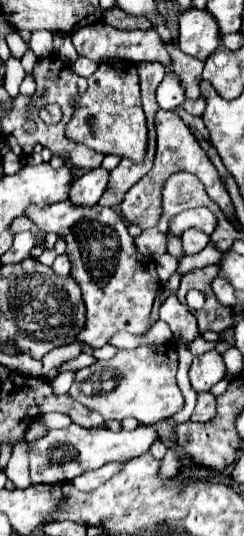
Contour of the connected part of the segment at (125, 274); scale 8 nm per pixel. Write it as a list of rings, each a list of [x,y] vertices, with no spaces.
[[[70,200],[52,204],[44,212],[28,208],[30,220],[44,232],[56,234],[66,242],[66,254],[70,258],[70,276],[78,282],[82,290],[82,300],[86,304],[86,324],[78,334],[78,340],[92,348],[102,348],[112,334],[126,330],[130,334],[144,334],[150,326],[150,310],[160,290],[160,280],[156,276],[156,262],[144,258],[136,246],[134,238],[128,234],[126,222],[114,208],[104,206],[78,206]]]

